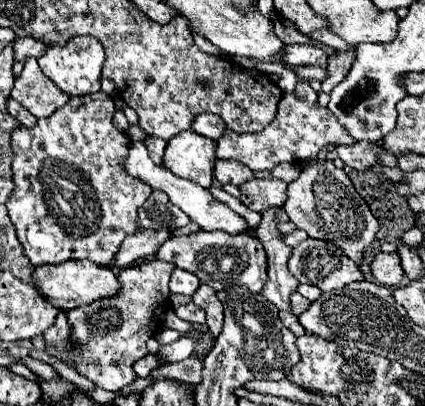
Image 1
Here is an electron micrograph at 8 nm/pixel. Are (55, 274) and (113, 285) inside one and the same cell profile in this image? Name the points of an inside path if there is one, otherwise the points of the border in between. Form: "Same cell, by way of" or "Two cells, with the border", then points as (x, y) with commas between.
Same cell, by way of (83, 290)

